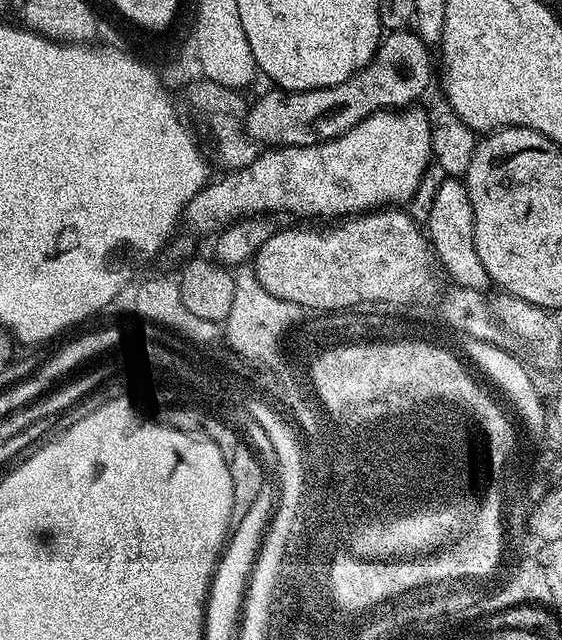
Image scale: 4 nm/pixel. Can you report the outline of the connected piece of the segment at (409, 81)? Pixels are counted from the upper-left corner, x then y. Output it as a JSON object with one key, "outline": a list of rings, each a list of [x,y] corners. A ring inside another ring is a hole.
{"outline":[[[411,29],[393,30],[381,41],[379,48],[376,50],[376,55],[368,61],[368,65],[364,69],[359,70],[354,76],[350,76],[346,80],[342,80],[342,84],[331,86],[330,88],[318,88],[317,90],[281,90],[279,88],[269,89],[269,94],[261,96],[257,102],[253,101],[248,108],[248,116],[246,119],[246,133],[250,135],[256,143],[264,148],[279,148],[282,146],[313,146],[319,142],[328,142],[332,138],[342,136],[346,132],[350,132],[350,128],[354,128],[354,124],[358,124],[362,120],[366,120],[366,116],[370,116],[379,110],[402,110],[411,107],[424,93],[428,90],[428,85],[432,82],[432,62],[434,66],[434,58],[428,55],[430,50],[429,43],[423,42],[417,34]]]}

